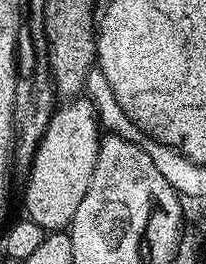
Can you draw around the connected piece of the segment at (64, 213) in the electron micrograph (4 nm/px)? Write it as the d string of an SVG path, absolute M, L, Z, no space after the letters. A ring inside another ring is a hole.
M86 97L63 102L61 106L55 115L53 112L47 118L46 132L25 180L25 214L46 233L66 231L72 217L76 217L76 209L80 201L84 201L84 193L88 193L88 185L92 181L100 142L98 115Z

